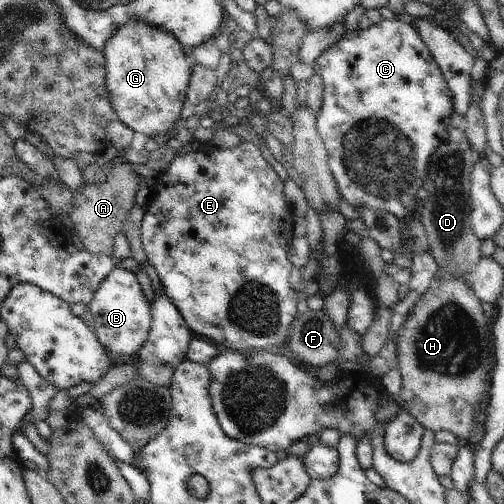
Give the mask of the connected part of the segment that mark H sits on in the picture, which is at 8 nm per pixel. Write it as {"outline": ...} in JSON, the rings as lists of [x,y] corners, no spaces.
{"outline":[[[466,277],[462,279],[443,279],[438,285],[429,289],[424,293],[424,296],[420,297],[418,304],[414,306],[410,313],[408,313],[406,322],[401,326],[397,332],[397,357],[398,357],[398,370],[401,372],[402,386],[399,391],[401,396],[401,406],[404,407],[425,429],[432,429],[433,431],[447,430],[449,433],[454,433],[461,442],[464,442],[470,436],[470,432],[473,429],[472,417],[475,412],[478,411],[478,405],[489,394],[491,389],[491,371],[492,364],[494,364],[494,358],[492,358],[492,352],[494,352],[494,338],[492,338],[492,332],[488,330],[487,317],[482,310],[481,300],[474,294],[471,289],[470,283],[466,280]]]}

